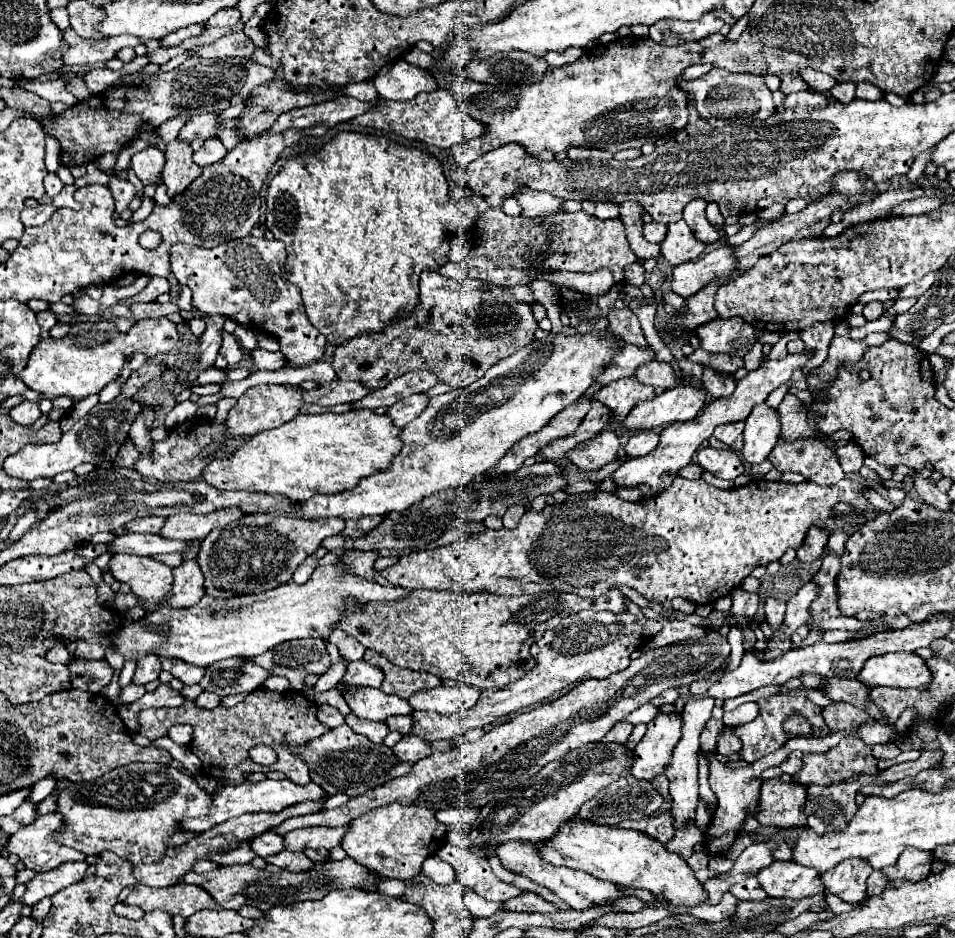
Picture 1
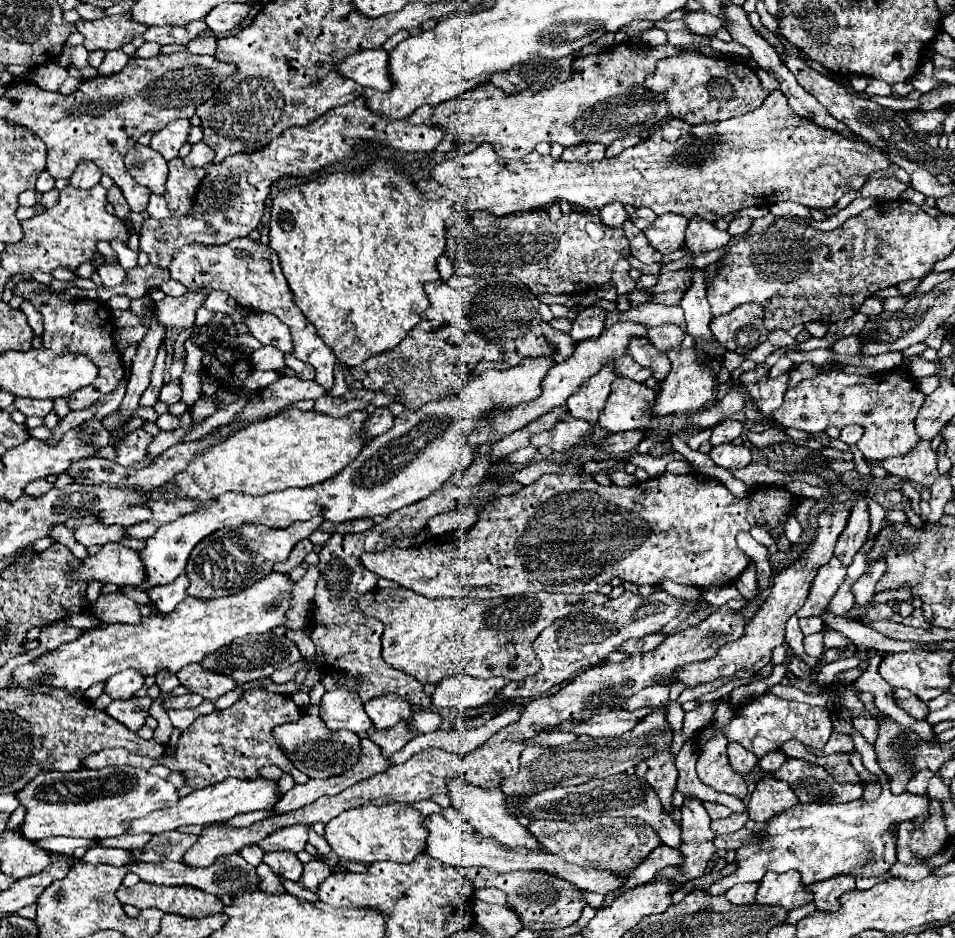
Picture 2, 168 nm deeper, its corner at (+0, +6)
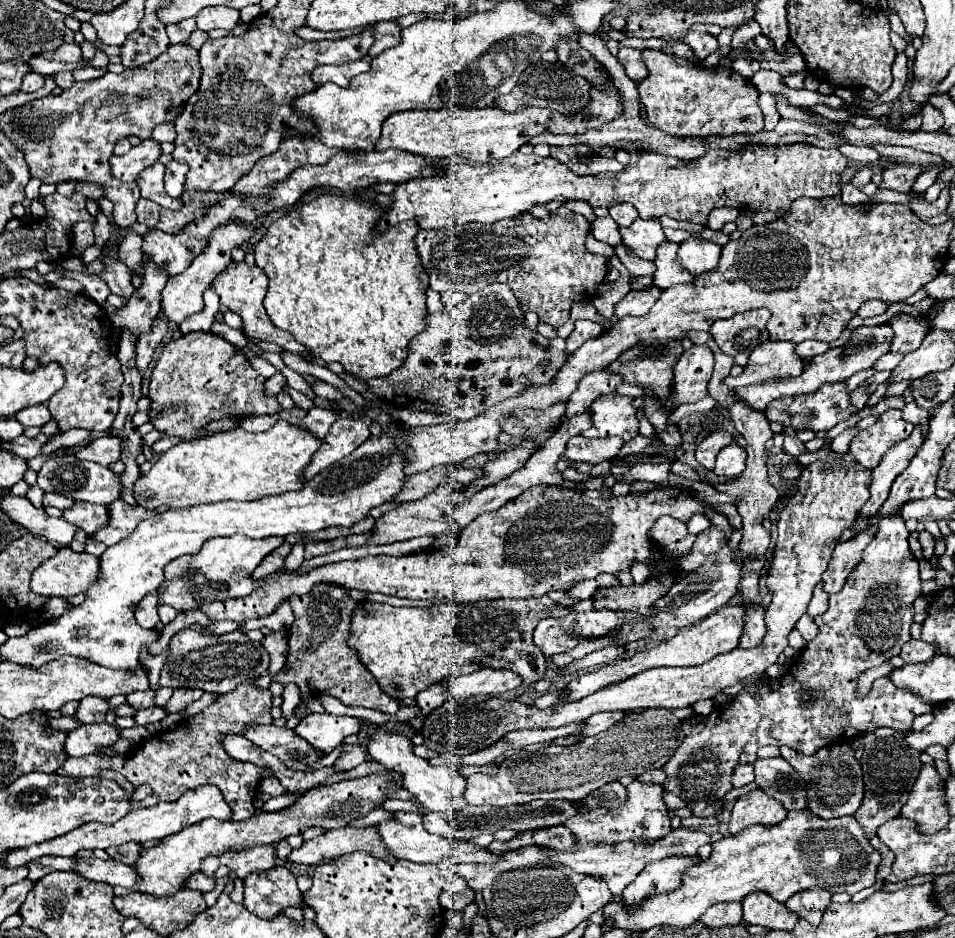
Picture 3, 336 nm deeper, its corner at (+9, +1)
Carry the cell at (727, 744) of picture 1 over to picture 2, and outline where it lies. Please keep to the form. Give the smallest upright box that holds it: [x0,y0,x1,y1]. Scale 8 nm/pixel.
[728,742,758,776]

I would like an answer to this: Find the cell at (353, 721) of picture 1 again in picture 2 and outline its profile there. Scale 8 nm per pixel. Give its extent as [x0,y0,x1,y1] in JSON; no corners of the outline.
[320,672,372,734]

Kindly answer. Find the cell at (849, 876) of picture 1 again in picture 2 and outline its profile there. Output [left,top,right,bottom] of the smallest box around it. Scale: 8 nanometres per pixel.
[806,876,854,912]

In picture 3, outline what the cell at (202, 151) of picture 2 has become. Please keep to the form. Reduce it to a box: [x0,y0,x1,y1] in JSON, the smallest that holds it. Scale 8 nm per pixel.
[165,161,189,197]

